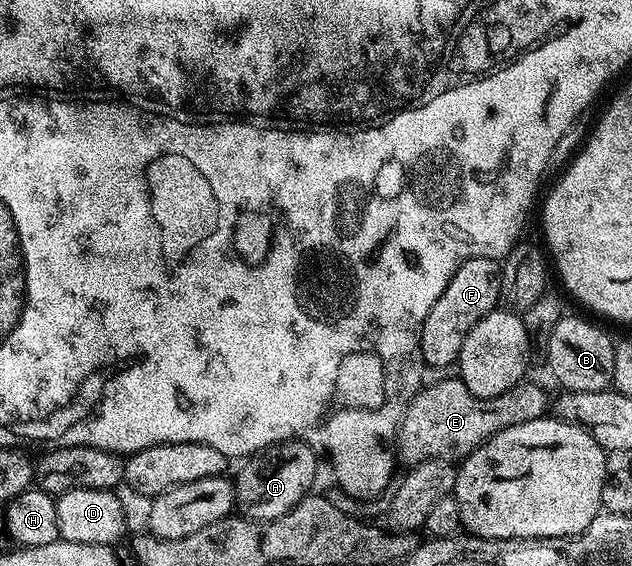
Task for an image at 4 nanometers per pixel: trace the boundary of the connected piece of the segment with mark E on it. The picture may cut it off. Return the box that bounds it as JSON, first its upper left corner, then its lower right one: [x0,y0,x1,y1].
[395,377,550,467]

